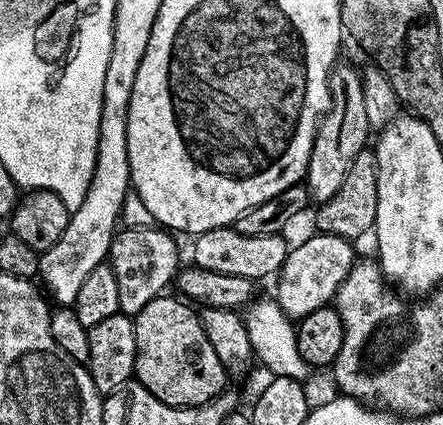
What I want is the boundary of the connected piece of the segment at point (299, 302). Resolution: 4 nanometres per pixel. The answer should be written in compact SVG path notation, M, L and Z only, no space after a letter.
M325 232L315 235L289 251L275 281L277 284L274 298L280 309L293 322L299 322L306 314L314 314L314 310L329 307L335 301L336 292L354 263L353 241L343 240Z

